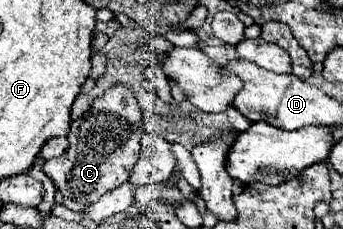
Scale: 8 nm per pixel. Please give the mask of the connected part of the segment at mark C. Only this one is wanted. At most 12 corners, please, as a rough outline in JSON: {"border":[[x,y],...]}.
{"border":[[117,83],[73,121],[43,165],[63,197],[91,205],[129,181],[143,117]]}

